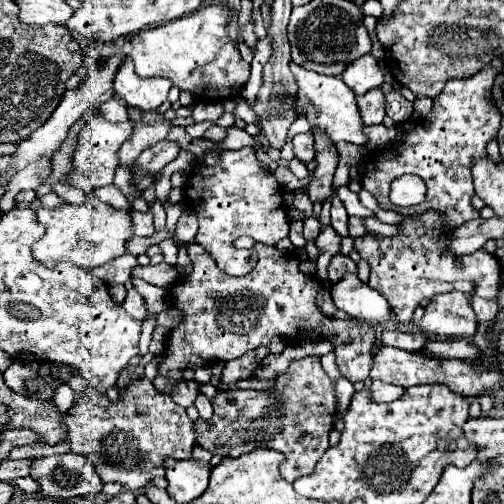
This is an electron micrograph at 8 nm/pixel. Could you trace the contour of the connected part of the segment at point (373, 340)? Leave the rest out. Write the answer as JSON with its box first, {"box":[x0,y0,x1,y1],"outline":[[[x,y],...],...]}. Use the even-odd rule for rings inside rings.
{"box":[153,242,377,394],"outline":[[[255,242],[255,250],[257,250],[257,266],[245,274],[245,276],[229,276],[223,270],[219,270],[215,266],[215,262],[211,260],[211,256],[199,246],[199,244],[189,244],[187,252],[189,258],[193,262],[193,272],[181,280],[179,284],[175,284],[171,288],[171,304],[183,312],[183,320],[177,328],[171,330],[169,334],[169,342],[167,342],[167,354],[159,366],[159,372],[153,380],[153,386],[157,386],[157,390],[161,390],[163,394],[173,394],[175,386],[179,384],[179,380],[173,380],[169,376],[171,370],[185,370],[185,368],[195,368],[197,366],[207,366],[209,362],[229,362],[235,360],[239,356],[243,356],[249,350],[255,350],[259,346],[267,346],[275,336],[281,338],[289,338],[289,340],[329,340],[333,344],[333,352],[335,352],[335,360],[337,360],[337,368],[341,372],[341,376],[345,376],[351,382],[357,380],[365,380],[369,376],[369,366],[373,366],[373,348],[377,344],[377,334],[373,326],[367,326],[363,322],[357,320],[339,320],[333,316],[325,316],[319,306],[317,306],[317,296],[321,294],[321,284],[317,278],[307,276],[299,270],[299,258],[293,252],[281,252],[275,246],[265,246],[261,242]],[[239,300],[249,300],[255,304],[255,324],[243,324],[243,314],[235,312],[233,308],[229,310],[231,302],[239,302]]]}

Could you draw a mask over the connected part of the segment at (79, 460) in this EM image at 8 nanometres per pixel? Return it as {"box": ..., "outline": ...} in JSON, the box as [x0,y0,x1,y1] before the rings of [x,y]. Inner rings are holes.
{"box":[31,454,103,500],"outline":[[[59,454],[35,458],[31,476],[41,484],[41,494],[63,500],[75,496],[89,496],[103,490],[103,482],[83,454]]]}

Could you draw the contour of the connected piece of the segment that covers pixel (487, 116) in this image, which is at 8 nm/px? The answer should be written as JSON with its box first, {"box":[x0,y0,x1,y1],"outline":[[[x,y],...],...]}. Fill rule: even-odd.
{"box":[361,60,501,228],"outline":[[[493,60],[473,78],[449,80],[441,94],[433,98],[433,110],[423,122],[417,122],[415,128],[401,136],[391,148],[373,152],[367,158],[361,174],[361,186],[379,200],[381,208],[395,208],[401,214],[423,214],[427,210],[435,210],[441,212],[445,228],[459,228],[479,216],[471,204],[471,198],[475,196],[471,166],[473,160],[487,156],[485,146],[499,130],[501,114],[493,102],[491,88],[495,76],[501,72],[501,66],[501,62]],[[399,174],[417,174],[427,184],[427,196],[419,206],[397,208],[389,202],[389,186]]]}

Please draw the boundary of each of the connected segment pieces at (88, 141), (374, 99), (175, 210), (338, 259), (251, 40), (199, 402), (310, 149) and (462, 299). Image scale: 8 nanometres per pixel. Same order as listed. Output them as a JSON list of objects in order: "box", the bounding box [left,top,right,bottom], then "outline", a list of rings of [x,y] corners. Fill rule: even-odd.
[{"box":[71,116,133,192],"outline":[[[91,116],[89,122],[83,126],[79,140],[77,140],[77,150],[73,152],[73,170],[71,170],[71,186],[81,188],[85,192],[91,192],[95,188],[107,186],[113,182],[113,174],[115,174],[115,166],[117,166],[117,152],[121,148],[121,144],[133,136],[133,122],[121,122],[121,124],[113,124],[107,122],[101,116]]]},{"box":[357,88,385,126],"outline":[[[379,88],[369,90],[363,96],[357,96],[357,106],[359,106],[359,114],[361,114],[361,120],[365,126],[383,122],[383,118],[385,118],[385,96]]]},{"box":[163,199,183,240],"outline":[[[167,199],[166,202],[163,204],[166,214],[167,214],[167,221],[166,221],[166,229],[170,233],[170,238],[173,240],[175,239],[175,228],[176,228],[176,223],[183,213],[181,209],[181,203],[177,204],[171,204],[170,200]]]},{"box":[329,254,357,284],"outline":[[[337,254],[329,264],[329,280],[335,284],[343,278],[343,274],[357,274],[357,264],[351,258]]]},{"box":[241,20,257,50],"outline":[[[249,20],[249,22],[243,26],[241,38],[243,38],[243,42],[245,42],[251,50],[255,50],[255,46],[257,46],[257,36],[255,36],[255,32],[253,32],[253,20]]]},{"box":[194,393,213,419],"outline":[[[200,393],[197,396],[194,406],[196,407],[201,418],[210,419],[213,416],[212,404],[204,394]]]},{"box":[293,132,315,162],"outline":[[[313,132],[307,134],[297,134],[293,138],[293,152],[295,158],[299,158],[301,162],[311,162],[315,160],[315,146],[313,146]]]},{"box":[413,292,477,338],"outline":[[[463,292],[439,294],[425,308],[425,316],[413,322],[413,328],[427,334],[429,338],[469,338],[477,330],[473,308]]]}]

